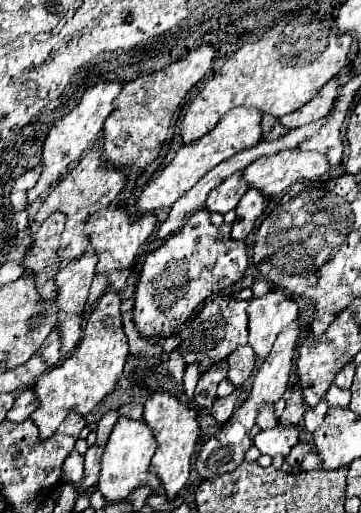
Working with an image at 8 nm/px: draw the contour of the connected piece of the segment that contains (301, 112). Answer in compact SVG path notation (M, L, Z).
M331 80L331 82L327 82L327 84L319 90L319 94L317 94L311 102L307 102L303 108L299 108L299 110L295 110L295 112L291 112L291 114L279 118L281 126L287 128L287 130L291 130L291 128L299 128L299 126L305 126L305 124L309 124L309 122L315 122L315 120L323 118L323 116L329 112L329 108L331 108L335 96L337 96L337 82Z

